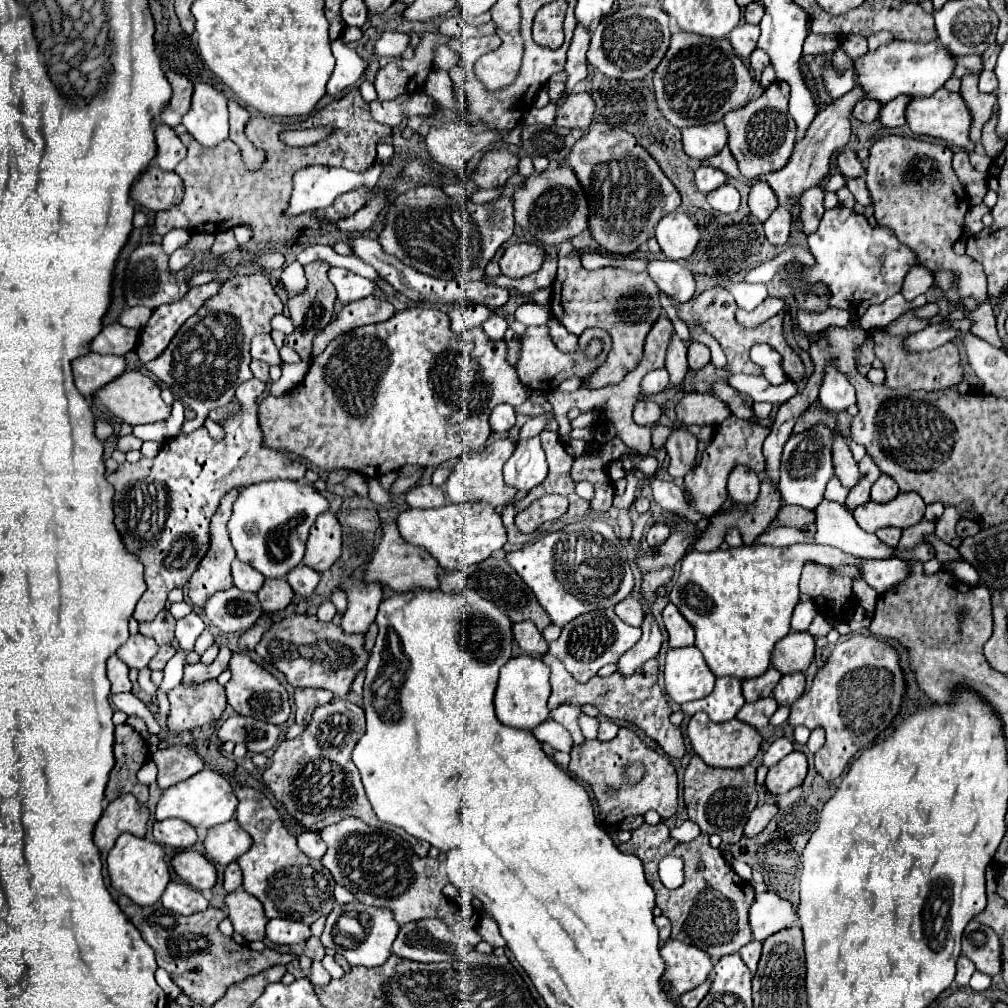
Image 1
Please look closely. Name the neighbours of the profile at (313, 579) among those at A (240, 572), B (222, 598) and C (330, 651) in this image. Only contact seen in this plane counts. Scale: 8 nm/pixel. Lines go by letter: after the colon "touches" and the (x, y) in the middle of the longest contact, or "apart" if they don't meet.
A: apart
B: apart
C: apart

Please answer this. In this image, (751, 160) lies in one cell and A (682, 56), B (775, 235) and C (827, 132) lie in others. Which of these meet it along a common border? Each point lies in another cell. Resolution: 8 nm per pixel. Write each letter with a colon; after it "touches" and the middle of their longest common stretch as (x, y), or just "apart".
A: touches (743, 105)
B: apart
C: touches (781, 167)

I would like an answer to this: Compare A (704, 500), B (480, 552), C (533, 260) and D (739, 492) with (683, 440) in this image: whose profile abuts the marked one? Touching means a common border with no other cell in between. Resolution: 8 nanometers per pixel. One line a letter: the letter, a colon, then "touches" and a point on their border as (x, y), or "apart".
A: touches (690, 471)
B: apart
C: apart
D: apart

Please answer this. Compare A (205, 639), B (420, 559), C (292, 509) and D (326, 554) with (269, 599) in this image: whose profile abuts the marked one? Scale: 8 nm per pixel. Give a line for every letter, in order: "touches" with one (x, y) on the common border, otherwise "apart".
A: apart
B: apart
C: touches (275, 578)
D: apart

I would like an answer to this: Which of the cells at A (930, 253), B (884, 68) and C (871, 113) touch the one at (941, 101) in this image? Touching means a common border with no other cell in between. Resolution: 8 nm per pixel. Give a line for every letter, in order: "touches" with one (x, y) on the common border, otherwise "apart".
A: touches (949, 146)
B: touches (928, 95)
C: apart

